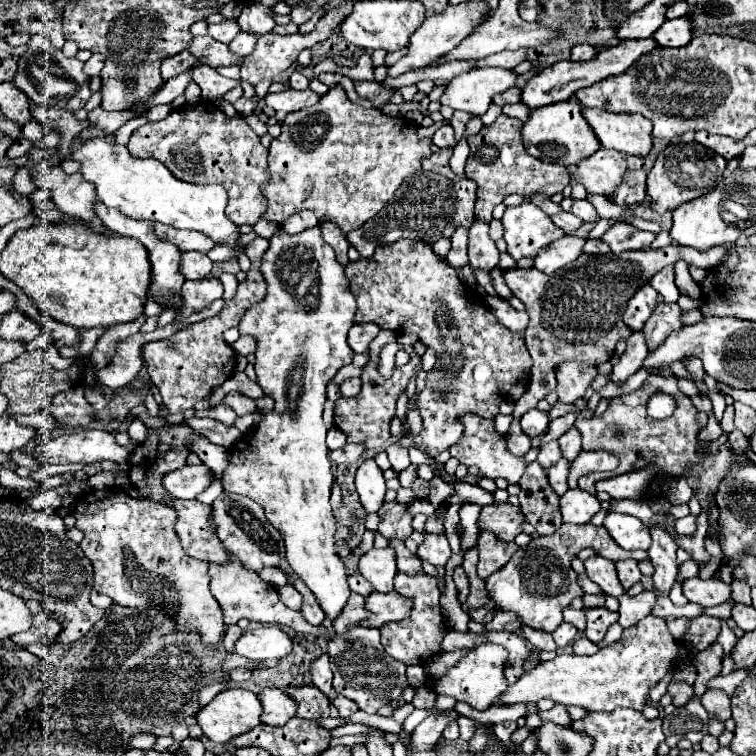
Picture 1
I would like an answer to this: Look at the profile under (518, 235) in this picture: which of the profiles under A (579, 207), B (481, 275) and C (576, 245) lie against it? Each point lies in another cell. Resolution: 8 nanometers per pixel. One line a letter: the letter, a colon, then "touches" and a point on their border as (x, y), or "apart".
A: apart
B: apart
C: touches (547, 245)

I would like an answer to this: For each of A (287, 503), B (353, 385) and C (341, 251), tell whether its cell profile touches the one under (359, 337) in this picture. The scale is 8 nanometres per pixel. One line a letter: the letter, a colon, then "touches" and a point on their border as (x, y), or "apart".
A: touches (347, 339)
B: apart
C: apart

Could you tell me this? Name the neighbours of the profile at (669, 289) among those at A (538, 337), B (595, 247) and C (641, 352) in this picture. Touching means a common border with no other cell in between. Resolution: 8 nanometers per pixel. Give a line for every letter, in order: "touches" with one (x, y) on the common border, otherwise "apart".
A: touches (659, 271)
B: apart
C: apart

